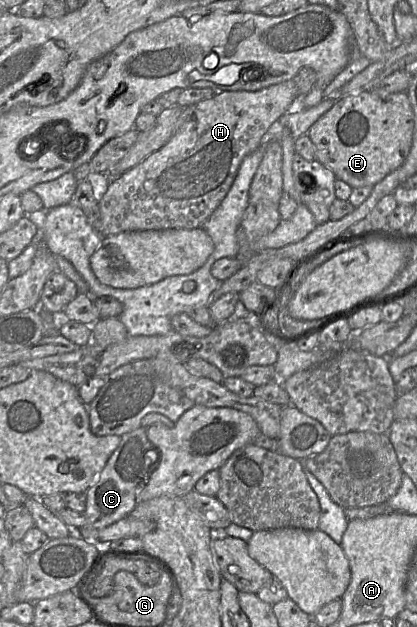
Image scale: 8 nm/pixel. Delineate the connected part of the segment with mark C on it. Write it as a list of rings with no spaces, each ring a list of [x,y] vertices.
[[[140,427],[122,435],[118,447],[108,459],[96,483],[85,492],[86,529],[98,531],[127,518],[137,505],[137,491],[156,469],[158,461],[158,450],[148,440],[146,428]]]

